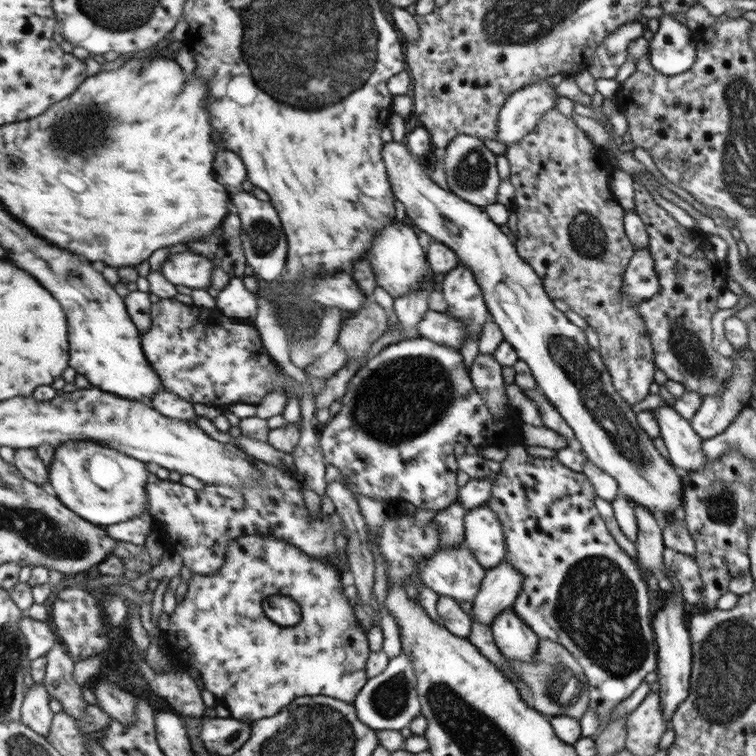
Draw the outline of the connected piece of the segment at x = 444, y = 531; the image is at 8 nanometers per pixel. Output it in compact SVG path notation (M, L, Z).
M456 499L447 509L432 516L432 521L440 529L440 549L456 547L465 540L464 516L467 511L462 501Z

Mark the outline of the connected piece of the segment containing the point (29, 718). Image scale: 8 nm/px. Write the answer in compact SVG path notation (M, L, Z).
M35 682L34 686L27 690L23 706L23 721L46 737L50 736L57 715L54 709L50 708L50 699L53 697L46 684Z

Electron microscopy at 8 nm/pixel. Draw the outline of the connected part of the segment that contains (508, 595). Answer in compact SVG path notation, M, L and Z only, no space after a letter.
M507 560L486 571L472 602L472 620L492 626L500 612L512 608L523 590L524 575Z

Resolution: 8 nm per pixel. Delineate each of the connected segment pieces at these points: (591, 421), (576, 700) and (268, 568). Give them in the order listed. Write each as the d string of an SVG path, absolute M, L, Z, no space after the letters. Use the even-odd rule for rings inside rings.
M405 142L384 143L383 158L392 192L406 208L405 216L423 235L451 247L459 257L459 264L470 267L476 283L483 291L490 320L500 328L503 338L514 348L519 360L531 367L542 393L573 429L575 438L582 445L581 452L585 458L616 479L618 491L627 496L629 501L640 503L652 511L652 515L660 514L665 520L677 515L683 519L683 474L676 472L671 460L664 458L656 450L651 436L639 426L638 414L631 410L631 404L616 390L606 364L602 364L600 354L588 346L582 329L570 324L570 320L558 308L554 308L552 300L546 296L547 292L544 292L545 288L542 288L543 279L535 274L531 263L516 254L514 244L508 240L506 234L500 232L496 223L482 212L482 208L460 198L450 189L440 188L426 174L424 166L408 152Z
M539 639L540 646L530 661L505 658L508 668L532 690L534 708L551 716L569 716L580 720L590 708L590 683L579 659L571 654L562 643L552 639Z
M244 536L243 538L238 538L236 542L232 542L230 550L228 550L225 566L218 570L218 574L214 574L214 576L202 576L202 574L192 576L184 600L177 604L175 613L169 619L165 619L164 629L166 630L166 637L170 644L175 644L178 640L178 657L176 658L178 664L183 667L194 667L200 671L205 682L205 688L212 692L218 698L218 701L223 702L228 707L234 718L247 723L264 718L272 718L272 716L280 714L286 706L290 706L294 700L304 696L331 696L354 704L356 696L359 696L360 689L364 688L364 685L368 682L368 638L364 626L360 622L356 622L354 612L352 612L351 601L344 594L343 577L342 570L336 569L332 564L325 561L311 558L310 554L306 554L298 546L294 546L294 544L290 544L286 540L280 540L276 536ZM274 595L292 596L292 598L296 599L296 602L302 605L303 618L298 626L282 626L266 614L264 600Z

